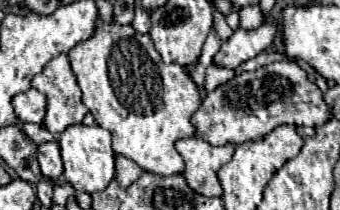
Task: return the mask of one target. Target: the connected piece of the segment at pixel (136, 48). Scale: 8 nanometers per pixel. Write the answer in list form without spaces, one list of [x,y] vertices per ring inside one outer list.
[[[99,20],[93,38],[77,44],[69,52],[69,62],[81,88],[81,102],[89,108],[95,122],[113,134],[115,154],[121,154],[139,164],[145,172],[159,176],[173,176],[185,170],[185,162],[175,150],[175,142],[195,134],[191,116],[201,106],[201,94],[197,84],[179,64],[165,64],[161,60],[149,34],[139,34],[133,30],[133,26],[121,26],[117,22],[105,24]]]

